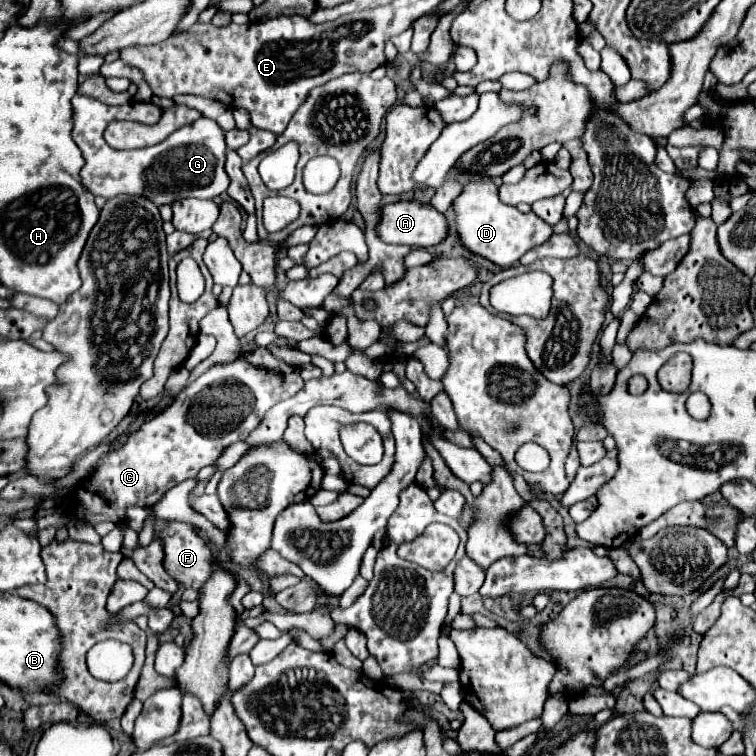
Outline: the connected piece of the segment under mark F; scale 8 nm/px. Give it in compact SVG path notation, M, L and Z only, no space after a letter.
M159 520L153 526L153 538L159 538L163 542L163 566L169 576L173 576L175 582L179 582L183 588L193 588L201 592L203 584L211 578L213 574L213 558L211 550L207 548L205 538L199 536L199 528L187 522L177 522L177 520Z

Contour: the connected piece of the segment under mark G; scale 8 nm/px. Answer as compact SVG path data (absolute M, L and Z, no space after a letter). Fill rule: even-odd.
M77 94L73 98L75 128L73 140L83 152L85 166L81 168L81 182L93 196L103 196L105 200L131 194L145 196L153 200L155 206L173 204L183 198L213 198L221 196L229 186L229 176L225 172L225 132L211 118L197 118L195 122L175 130L169 138L155 146L141 150L113 150L105 140L103 132L113 120L137 120L141 124L159 122L161 108L151 102L127 102L123 106L109 106L91 96Z

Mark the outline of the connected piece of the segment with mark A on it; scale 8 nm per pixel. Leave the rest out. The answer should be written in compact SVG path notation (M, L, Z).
M403 200L403 202L387 204L383 208L381 224L377 226L377 232L383 238L383 242L387 242L387 244L405 244L411 248L433 248L447 238L449 224L447 224L445 216L441 212L437 212L431 204Z

